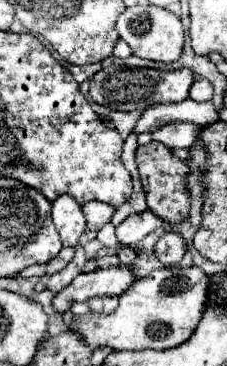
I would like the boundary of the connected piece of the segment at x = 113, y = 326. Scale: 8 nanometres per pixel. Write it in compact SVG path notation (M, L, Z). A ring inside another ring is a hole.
M199 266L153 270L149 276L135 280L133 286L119 296L119 306L113 316L101 316L97 312L75 316L73 332L77 330L89 344L111 346L113 350L177 348L193 336L201 316L205 314L209 286L211 278Z

